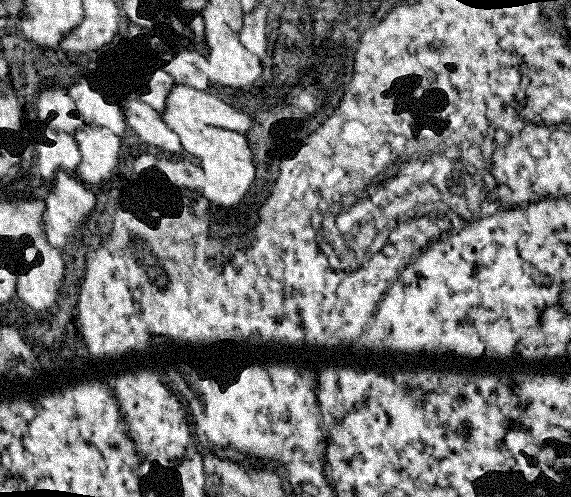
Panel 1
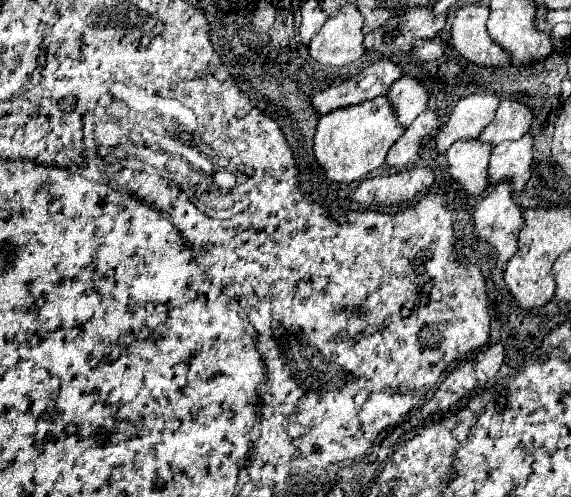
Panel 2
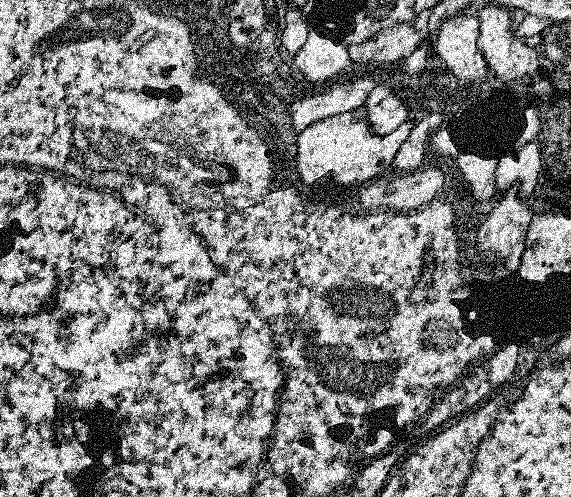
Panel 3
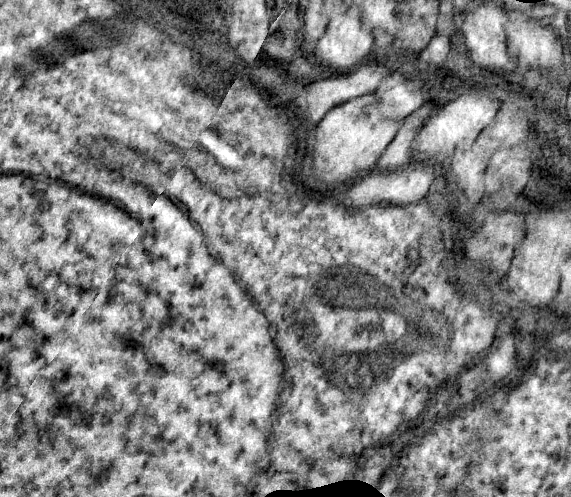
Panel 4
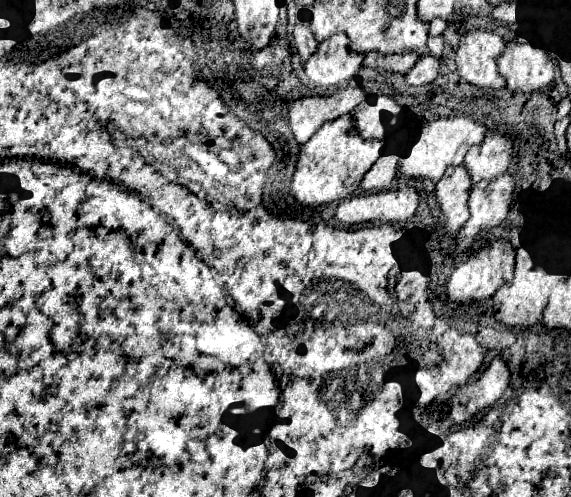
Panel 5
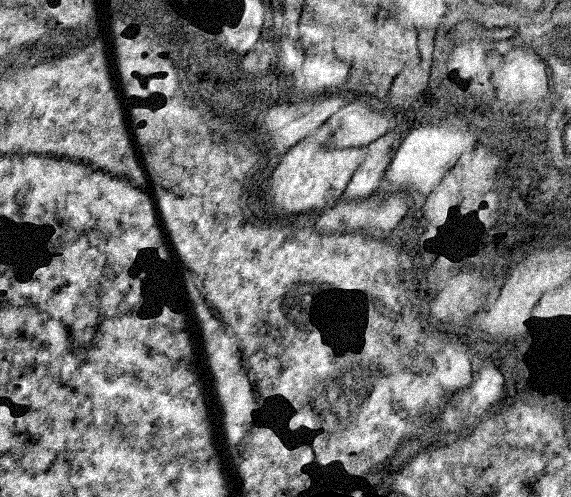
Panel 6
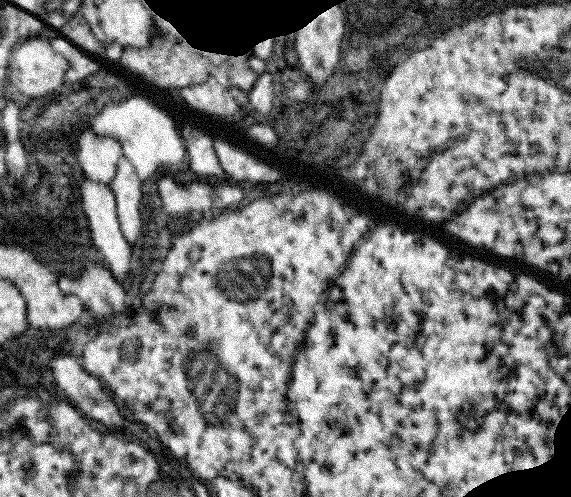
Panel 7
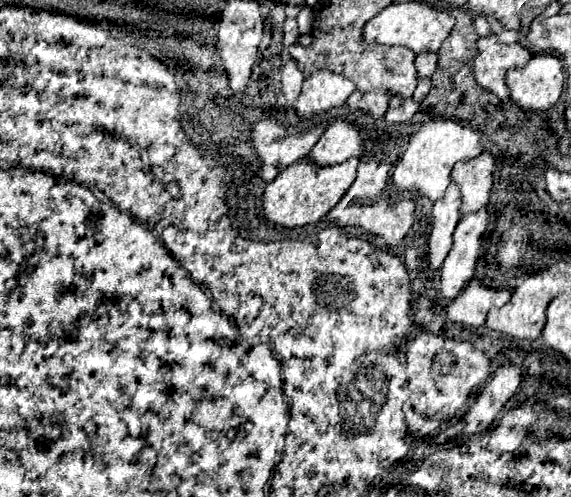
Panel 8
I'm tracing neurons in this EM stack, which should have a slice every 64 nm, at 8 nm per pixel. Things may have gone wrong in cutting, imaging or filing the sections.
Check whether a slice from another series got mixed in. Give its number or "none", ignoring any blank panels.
none

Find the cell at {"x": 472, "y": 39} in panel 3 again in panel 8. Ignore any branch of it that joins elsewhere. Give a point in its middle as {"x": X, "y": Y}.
{"x": 492, "y": 61}

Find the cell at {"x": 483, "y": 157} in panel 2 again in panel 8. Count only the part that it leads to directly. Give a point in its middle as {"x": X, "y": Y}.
{"x": 446, "y": 212}

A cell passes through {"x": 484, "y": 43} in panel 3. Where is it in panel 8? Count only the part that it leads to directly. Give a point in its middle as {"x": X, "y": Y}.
{"x": 537, "y": 87}

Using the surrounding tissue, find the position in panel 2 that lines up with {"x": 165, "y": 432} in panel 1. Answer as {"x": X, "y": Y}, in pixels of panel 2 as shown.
{"x": 404, "y": 474}

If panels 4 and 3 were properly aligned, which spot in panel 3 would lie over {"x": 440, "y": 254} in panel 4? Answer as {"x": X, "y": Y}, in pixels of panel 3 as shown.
{"x": 444, "y": 264}

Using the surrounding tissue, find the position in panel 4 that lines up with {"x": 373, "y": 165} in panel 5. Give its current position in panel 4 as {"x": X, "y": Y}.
{"x": 383, "y": 150}

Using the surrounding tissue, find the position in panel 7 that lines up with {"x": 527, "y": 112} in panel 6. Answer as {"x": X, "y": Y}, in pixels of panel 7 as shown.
{"x": 33, "y": 94}

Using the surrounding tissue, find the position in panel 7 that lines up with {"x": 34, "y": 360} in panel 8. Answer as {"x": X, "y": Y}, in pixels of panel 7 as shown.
{"x": 528, "y": 322}

